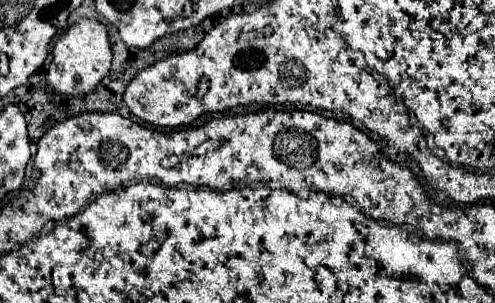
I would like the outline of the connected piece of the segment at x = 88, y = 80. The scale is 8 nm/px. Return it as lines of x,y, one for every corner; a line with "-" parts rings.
81,19
75,25
71,25
65,35
57,39
53,49
53,61
47,71
47,85
59,95
87,95
109,73
111,57
113,53
105,25
95,19

